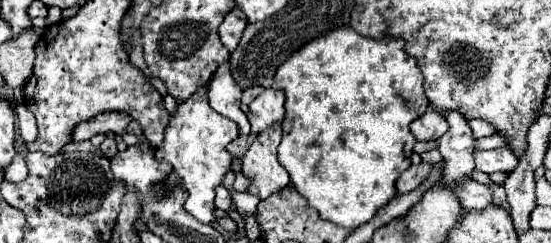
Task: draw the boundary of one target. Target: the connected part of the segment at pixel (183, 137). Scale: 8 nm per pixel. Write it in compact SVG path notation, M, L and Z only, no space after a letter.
M200 87L190 99L182 101L176 111L170 115L170 123L164 131L164 141L156 149L156 159L168 161L174 167L174 173L170 175L172 183L180 181L186 191L188 199L184 203L184 209L194 215L200 223L212 223L214 215L214 189L222 183L222 177L230 169L232 155L228 153L226 145L238 137L238 127L224 115L216 113L208 103L208 87Z

